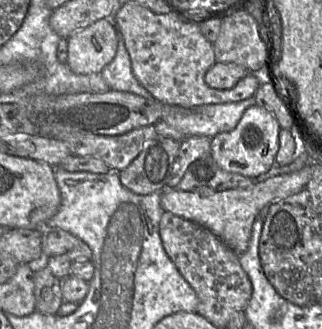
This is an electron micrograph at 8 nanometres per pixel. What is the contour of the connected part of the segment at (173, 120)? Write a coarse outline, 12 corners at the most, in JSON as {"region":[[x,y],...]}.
{"region":[[254,96],[169,109],[160,121],[185,137],[233,130]]}

